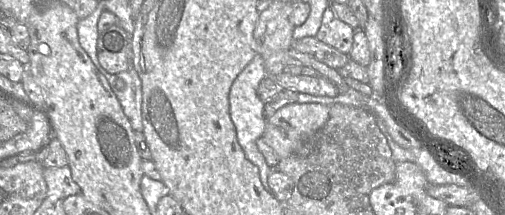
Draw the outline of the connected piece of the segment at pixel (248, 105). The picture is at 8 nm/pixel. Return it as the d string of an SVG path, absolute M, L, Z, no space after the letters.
M256 54L249 65L238 75L229 92L230 116L236 129L238 142L247 159L258 167L263 187L271 192L268 177L271 172L264 156L257 147L257 140L264 135L265 103L258 97L257 90L261 81L267 76L265 62L260 54Z

